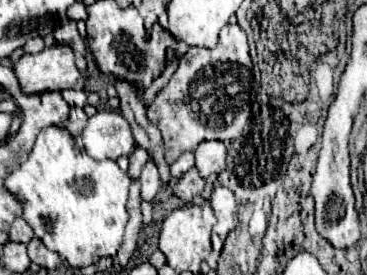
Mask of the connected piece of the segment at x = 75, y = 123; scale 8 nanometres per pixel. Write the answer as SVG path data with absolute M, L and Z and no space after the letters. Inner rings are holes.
M73 106L69 112L69 119L67 121L67 130L73 134L73 136L79 136L81 130L85 128L88 122L88 116L85 114L83 108L77 108Z

